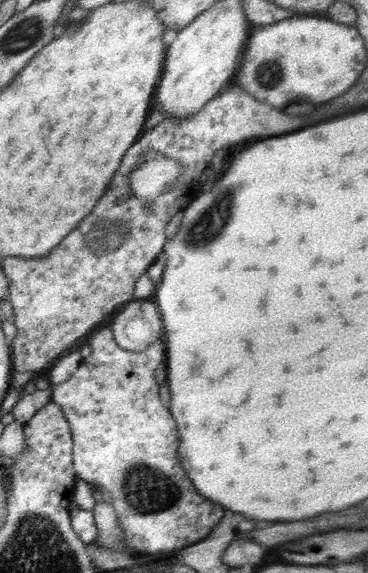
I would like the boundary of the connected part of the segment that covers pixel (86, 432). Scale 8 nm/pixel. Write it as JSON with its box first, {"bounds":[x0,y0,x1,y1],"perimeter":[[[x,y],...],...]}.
{"bounds":[51,326,226,554],"perimeter":[[[110,326],[101,328],[89,340],[89,346],[93,348],[91,355],[82,359],[77,370],[65,382],[51,388],[51,401],[62,408],[71,429],[72,462],[76,476],[92,488],[111,493],[112,507],[124,532],[127,548],[155,554],[183,549],[205,538],[226,510],[199,495],[179,464],[175,420],[171,418],[170,409],[161,404],[159,386],[155,381],[155,370],[165,362],[166,343],[163,337],[143,352],[123,350],[115,342]]]}

